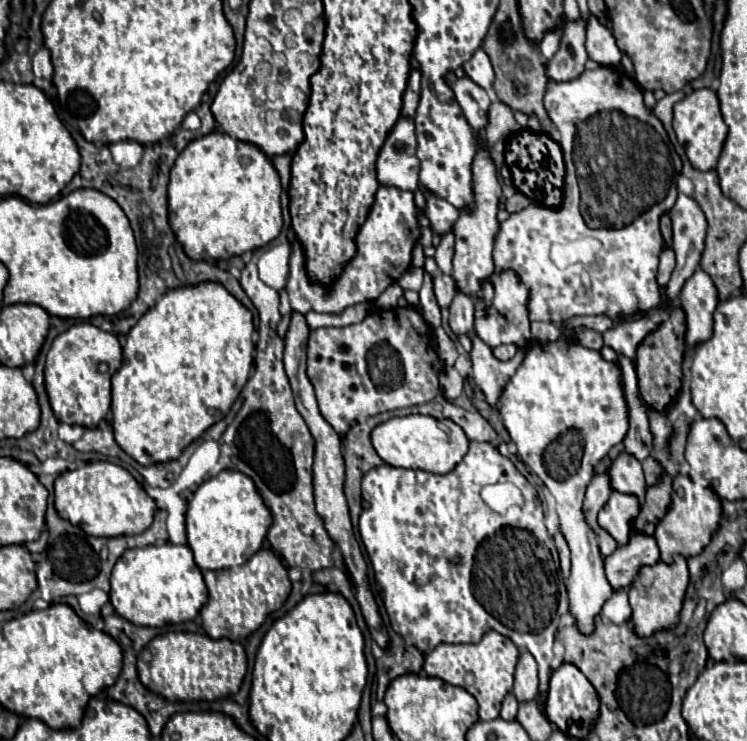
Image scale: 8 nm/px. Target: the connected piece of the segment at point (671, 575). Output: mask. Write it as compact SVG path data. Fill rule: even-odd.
M676 556L674 564L658 562L654 566L644 566L628 592L632 608L630 622L632 628L636 628L636 636L652 636L654 632L660 630L674 630L678 626L686 586L688 586L688 566L686 558L682 556Z

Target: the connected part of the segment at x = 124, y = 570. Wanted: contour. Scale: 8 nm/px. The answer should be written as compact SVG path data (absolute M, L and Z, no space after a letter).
M164 544L126 550L112 570L110 584L110 602L116 614L136 626L162 628L194 620L208 600L202 572L196 566L188 546Z

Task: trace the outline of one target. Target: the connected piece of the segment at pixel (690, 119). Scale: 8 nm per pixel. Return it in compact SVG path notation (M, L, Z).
M702 88L702 90L694 90L690 96L680 100L674 108L674 132L676 132L678 142L684 144L690 164L702 172L712 170L718 162L718 156L722 152L722 146L724 146L724 140L728 134L728 126L724 124L724 120L720 116L716 92Z

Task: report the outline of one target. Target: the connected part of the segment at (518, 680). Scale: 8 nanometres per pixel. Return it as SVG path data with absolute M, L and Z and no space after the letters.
M522 652L514 674L514 696L518 702L534 700L538 694L538 668L530 652Z

